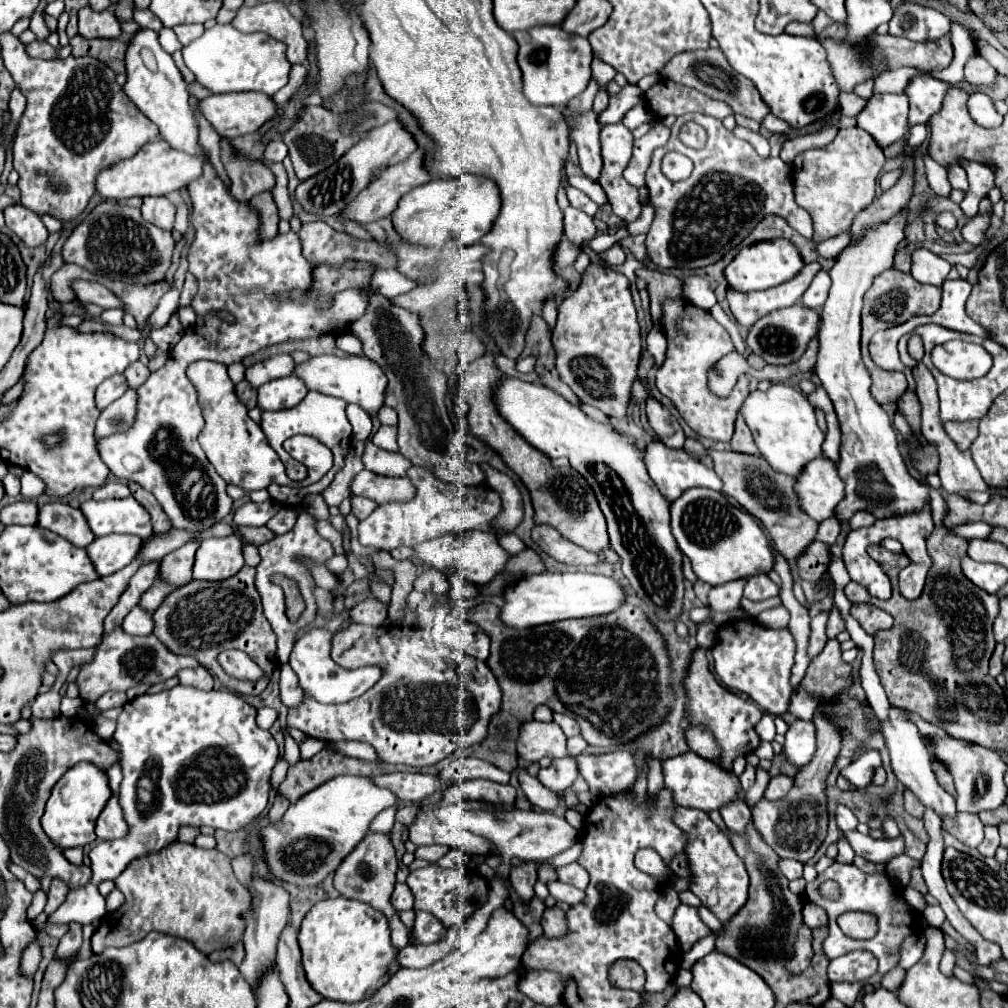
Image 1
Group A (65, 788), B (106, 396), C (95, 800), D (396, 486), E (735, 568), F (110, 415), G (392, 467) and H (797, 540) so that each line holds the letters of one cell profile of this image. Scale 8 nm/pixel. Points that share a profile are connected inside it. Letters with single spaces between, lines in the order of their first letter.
A C
B
D
E
F
G
H

